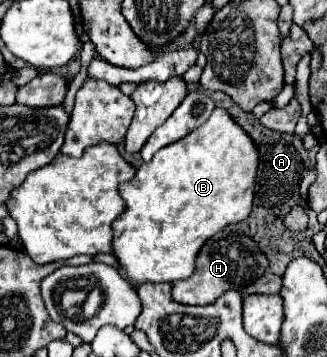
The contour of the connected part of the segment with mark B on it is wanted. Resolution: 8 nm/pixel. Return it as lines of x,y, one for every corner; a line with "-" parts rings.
215,109
209,117
209,121
205,121
205,125
201,125
201,129
195,129
193,133
185,135
181,141
175,141
173,145
165,147
165,149
159,149
155,153
155,157
149,161
149,163
143,163
135,177
129,181
129,183
123,183
119,193
121,197
125,199
127,203
127,209
123,211
121,217
115,219
113,223
113,253
115,257
119,259
119,265
125,269
127,273
127,279
131,279
133,283
145,283
145,281
167,281
167,283
173,283
173,281
179,281
179,279
187,279
193,269
195,269
195,257
197,257
197,251
201,249
201,245
213,237
215,233
223,231
227,225
231,223
241,223
245,221
249,215
251,215
251,209
253,209
253,199
255,199
255,177
257,177
257,163
259,163
259,153
257,153
257,147
253,145
253,139
233,121
233,117
225,111
225,109

